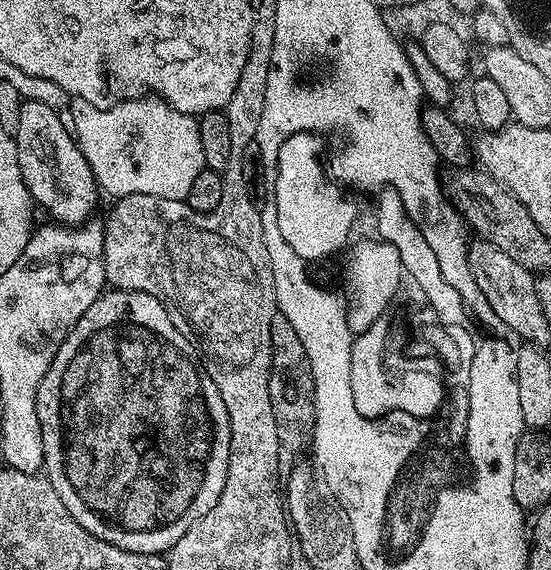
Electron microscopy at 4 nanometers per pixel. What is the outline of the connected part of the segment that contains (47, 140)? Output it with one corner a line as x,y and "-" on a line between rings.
42,101
21,102
16,138
18,169
22,169
22,181
26,181
26,189
37,208
45,207
57,224
83,225
93,218
98,196
96,178
69,124
60,118
61,112
42,105

